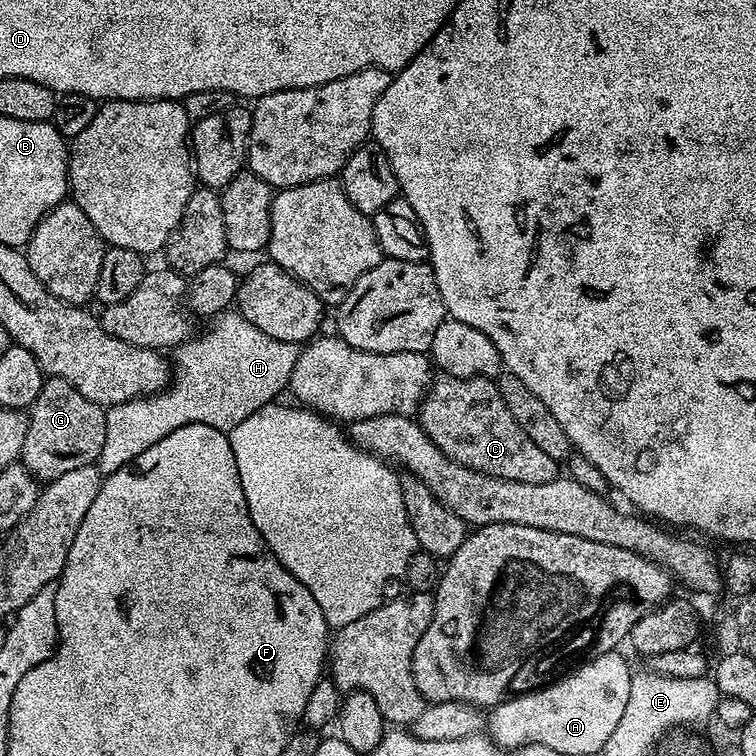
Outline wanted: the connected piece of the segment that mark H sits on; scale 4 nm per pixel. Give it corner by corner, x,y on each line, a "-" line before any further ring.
236,310
220,313
209,324
212,325
205,332
200,332
197,336
195,333
183,344
176,345
176,364
174,360
174,371
164,391
111,405
105,411
106,442
102,445
102,454
98,461
101,473
116,472
122,466
131,464
134,458
138,458
138,454
142,454
142,450
150,450
150,446
154,446
154,442
162,442
166,434
174,434
178,426
205,424
229,433
234,426
238,426
238,422
242,422
242,418
250,418
254,410
273,403
279,397
276,395
289,387
291,372
301,354
301,349
297,345
278,342
278,338
262,334
262,330
254,326
254,322
246,322
246,318

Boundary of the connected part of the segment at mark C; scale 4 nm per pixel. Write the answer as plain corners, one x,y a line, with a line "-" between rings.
437,375
420,403
418,422
442,454
467,468
514,482
550,482
557,479
558,461
530,442
522,426
514,422
514,414
506,410
506,402
502,402
502,394
498,394
495,379

